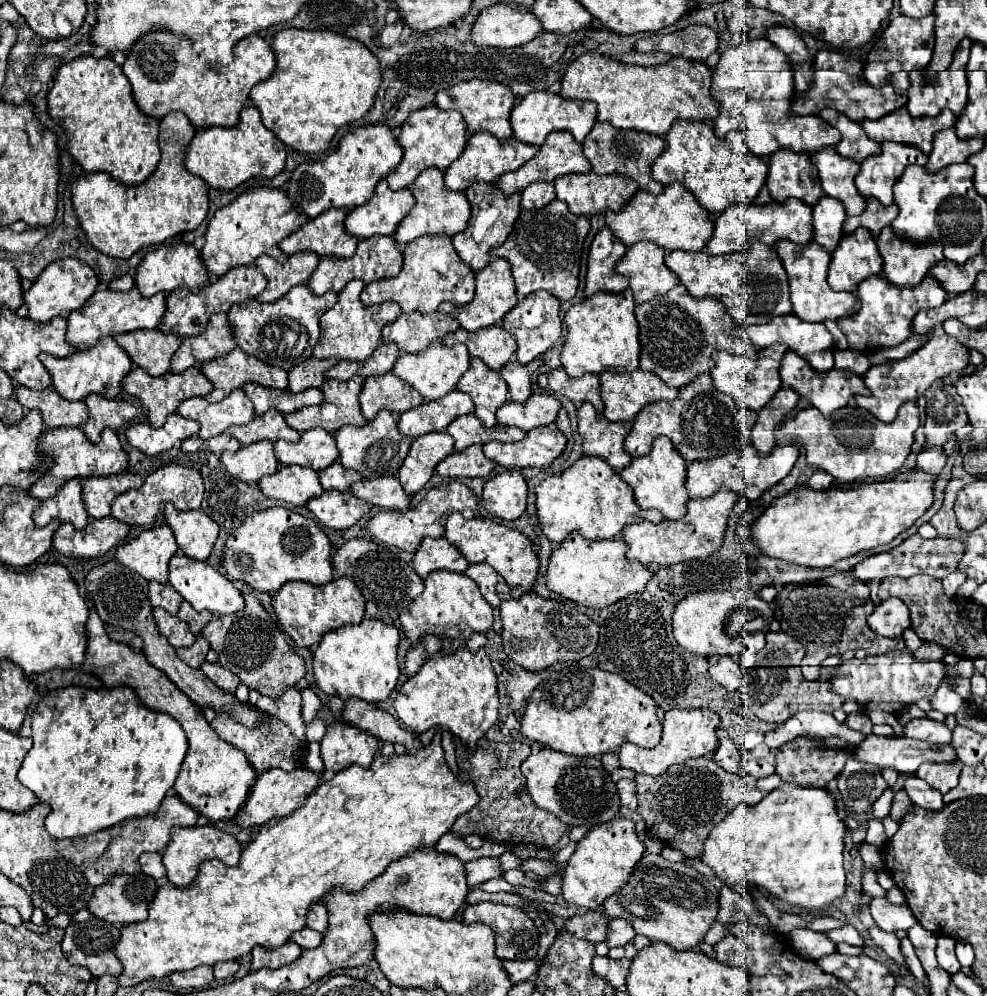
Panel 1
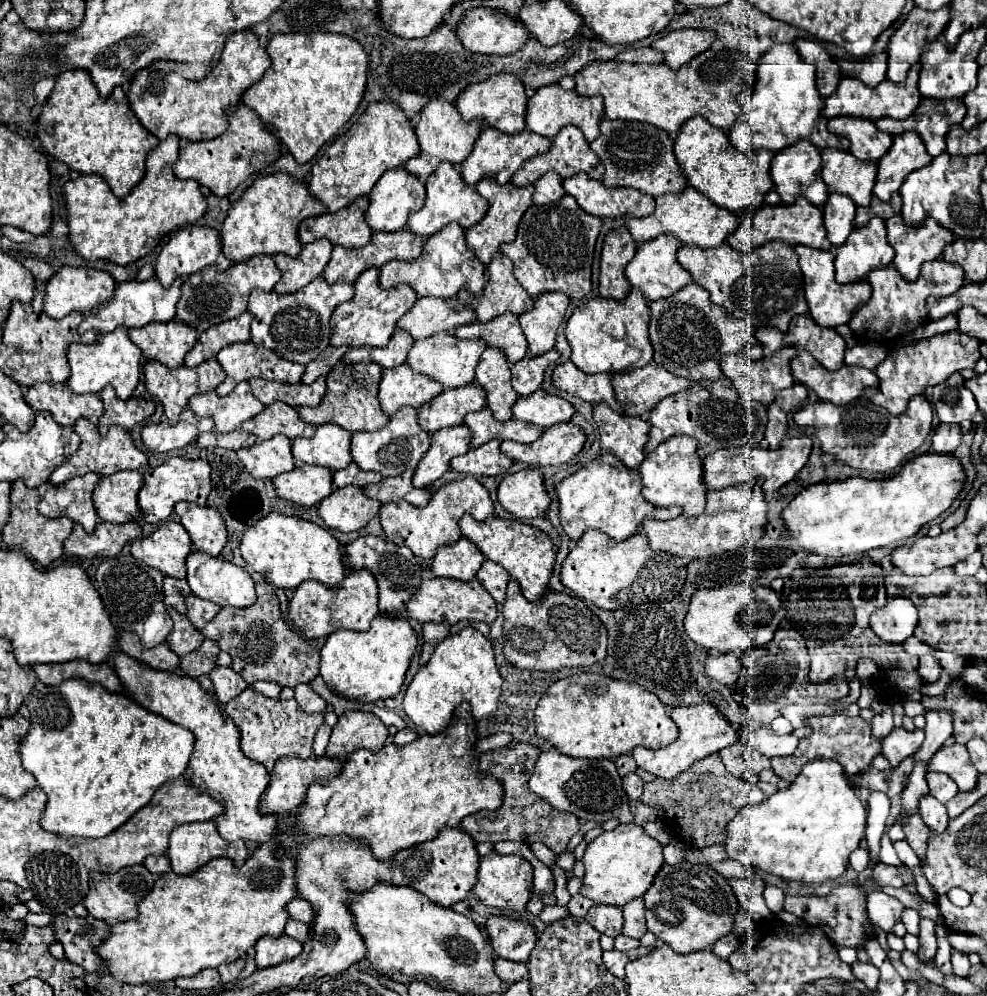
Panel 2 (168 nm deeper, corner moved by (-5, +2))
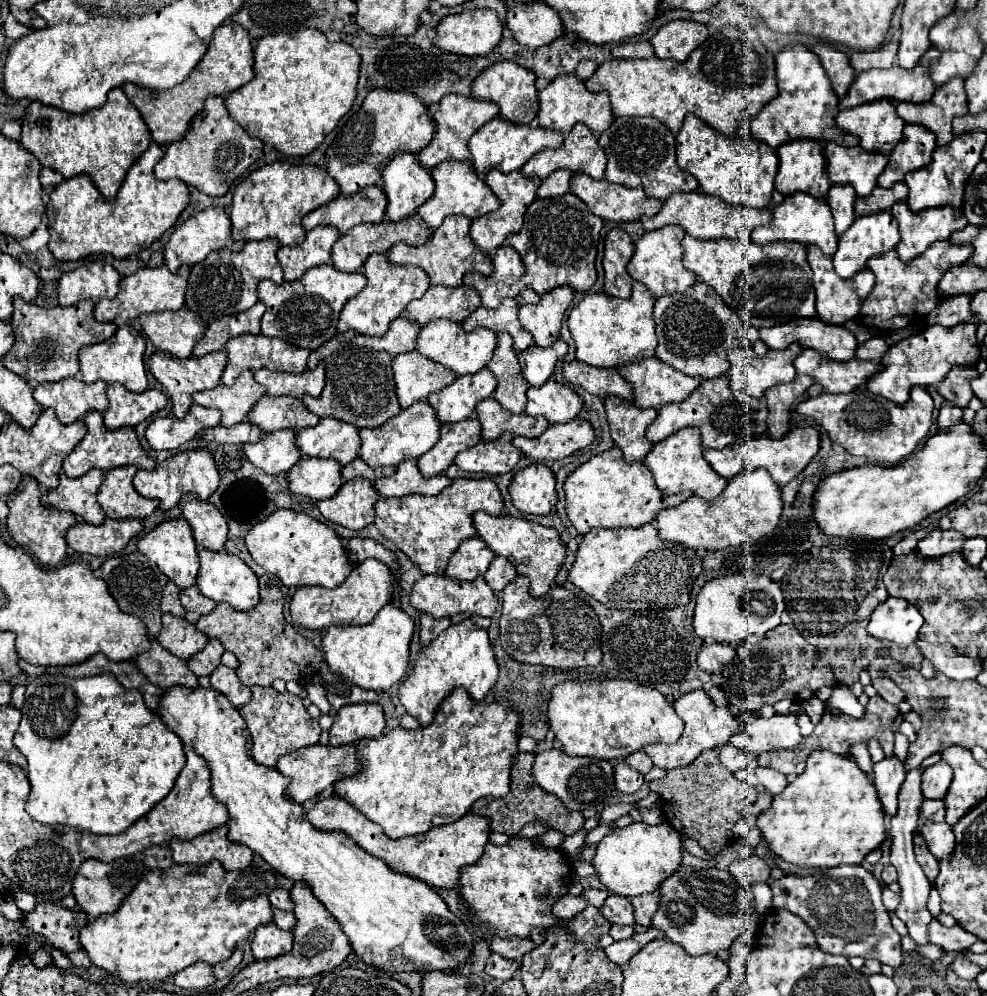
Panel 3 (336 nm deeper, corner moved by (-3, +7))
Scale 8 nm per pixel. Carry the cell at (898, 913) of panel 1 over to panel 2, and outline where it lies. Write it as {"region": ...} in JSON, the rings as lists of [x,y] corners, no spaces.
{"region":[[[876,890],[876,892],[868,894],[866,908],[868,908],[870,922],[880,926],[884,932],[890,932],[892,926],[902,920],[902,912],[906,906],[902,902],[898,902],[896,898],[886,896],[884,892]]]}

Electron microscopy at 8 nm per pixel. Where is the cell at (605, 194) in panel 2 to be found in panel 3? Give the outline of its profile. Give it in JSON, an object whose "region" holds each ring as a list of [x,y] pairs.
{"region":[[[574,173],[574,177],[570,179],[570,191],[574,195],[578,195],[594,215],[598,215],[598,217],[602,217],[606,221],[630,221],[632,223],[632,221],[640,221],[642,217],[656,215],[660,211],[660,207],[662,207],[660,199],[648,197],[638,187],[636,189],[628,189],[624,185],[614,185],[614,183],[606,181],[606,179],[598,181],[598,179],[592,179],[586,173]]]}

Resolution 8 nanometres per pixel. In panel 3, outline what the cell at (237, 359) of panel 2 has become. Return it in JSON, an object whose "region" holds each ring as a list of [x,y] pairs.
{"region":[[[246,333],[246,335],[240,335],[240,337],[234,337],[226,343],[226,351],[228,351],[228,365],[222,373],[222,383],[224,385],[232,385],[234,379],[244,371],[244,369],[250,369],[250,371],[256,371],[256,369],[276,369],[276,371],[286,371],[286,373],[300,373],[300,371],[306,371],[306,359],[310,355],[308,349],[300,349],[300,347],[294,347],[294,345],[288,345],[286,341],[280,341],[276,337],[264,337],[264,335],[252,335],[252,333]]]}

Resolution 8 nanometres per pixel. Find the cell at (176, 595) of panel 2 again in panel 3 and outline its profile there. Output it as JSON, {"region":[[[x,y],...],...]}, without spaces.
{"region":[[[172,581],[166,585],[164,589],[164,595],[162,595],[162,603],[160,603],[160,609],[162,613],[172,613],[172,615],[178,615],[178,617],[184,617],[184,609],[180,605],[180,587],[176,587]]]}

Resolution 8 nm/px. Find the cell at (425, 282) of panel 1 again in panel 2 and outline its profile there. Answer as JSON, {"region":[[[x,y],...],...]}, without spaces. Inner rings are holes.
{"region":[[[448,224],[442,228],[438,234],[430,236],[424,244],[424,250],[420,258],[414,262],[388,262],[380,270],[380,286],[384,290],[396,288],[400,284],[408,284],[410,288],[416,290],[418,296],[426,296],[428,292],[438,292],[430,294],[436,298],[452,298],[460,290],[468,290],[472,296],[478,296],[488,282],[488,270],[486,266],[466,248],[464,240],[464,228],[460,224]],[[444,292],[454,292],[454,294],[444,294]]]}

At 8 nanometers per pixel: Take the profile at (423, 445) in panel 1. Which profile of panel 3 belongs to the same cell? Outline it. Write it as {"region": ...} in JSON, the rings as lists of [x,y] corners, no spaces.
{"region":[[[478,419],[444,423],[440,433],[442,433],[440,441],[418,459],[418,467],[424,477],[434,477],[434,475],[444,473],[454,463],[454,457],[460,451],[470,449],[482,439]]]}

